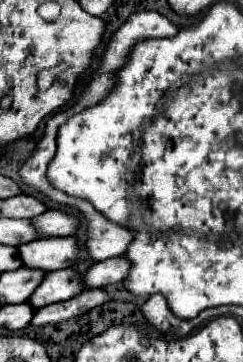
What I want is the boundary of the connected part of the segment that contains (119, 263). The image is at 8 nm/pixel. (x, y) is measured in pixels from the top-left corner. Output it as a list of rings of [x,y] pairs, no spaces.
[[[118,255],[118,257],[110,257],[106,261],[94,263],[86,275],[86,287],[106,287],[112,283],[120,283],[126,279],[126,273],[130,271],[130,261],[126,261],[126,257]]]

